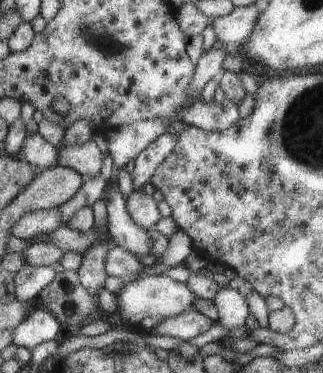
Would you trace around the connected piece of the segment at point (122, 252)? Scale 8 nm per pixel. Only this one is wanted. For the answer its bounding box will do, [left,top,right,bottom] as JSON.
[106,246,149,283]

